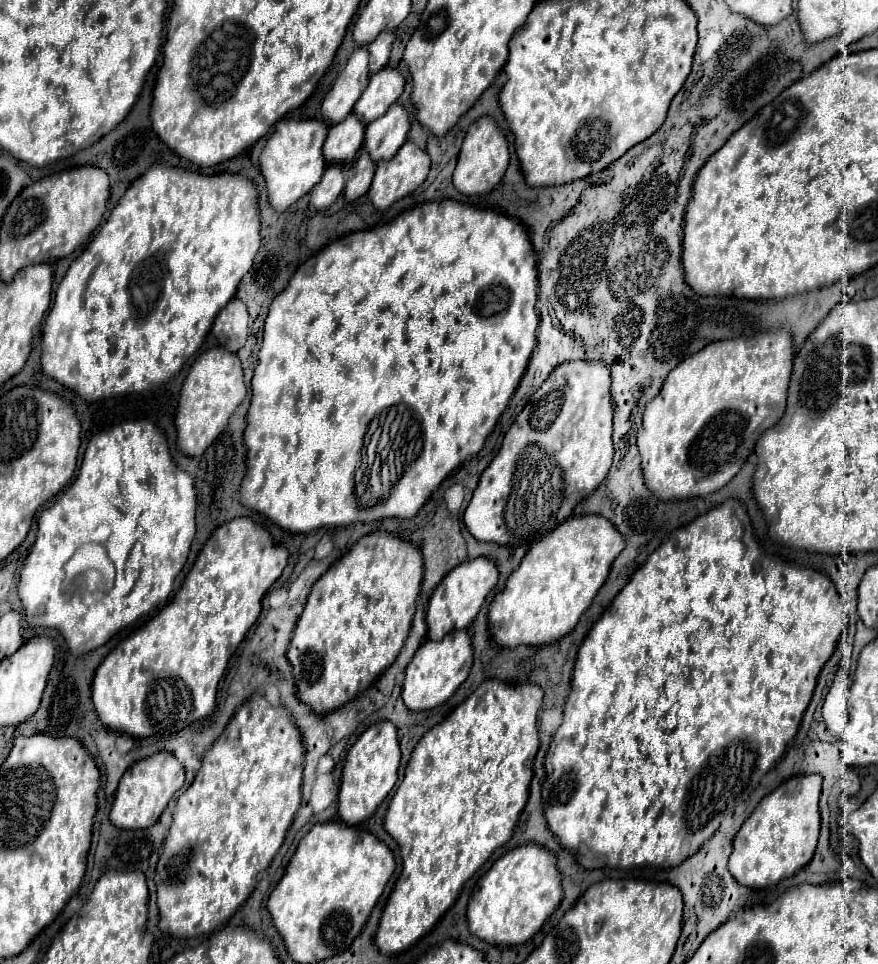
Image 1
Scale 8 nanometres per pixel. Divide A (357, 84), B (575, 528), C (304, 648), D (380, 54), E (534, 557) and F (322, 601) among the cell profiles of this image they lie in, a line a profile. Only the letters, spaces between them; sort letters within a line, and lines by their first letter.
A
B E
C F
D

